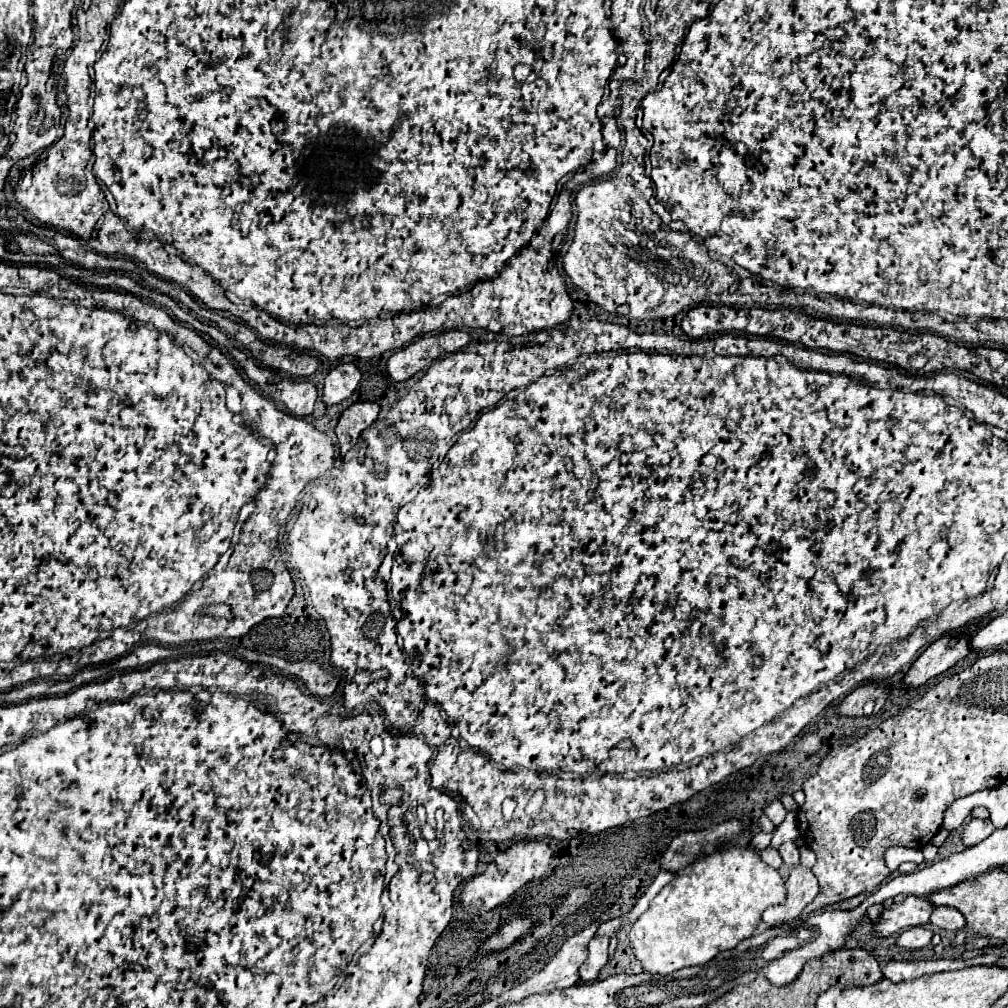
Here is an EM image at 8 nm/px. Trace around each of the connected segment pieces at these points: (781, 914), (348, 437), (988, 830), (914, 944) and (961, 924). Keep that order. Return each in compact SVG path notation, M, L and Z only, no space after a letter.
M796 865L792 869L792 873L786 881L786 887L788 887L788 901L778 907L768 907L762 913L762 921L768 927L778 927L778 925L798 919L802 915L804 907L814 901L814 897L818 895L818 889L820 889L814 873L804 869L802 865Z
M360 401L360 403L350 405L340 415L340 421L336 427L336 437L340 443L342 457L356 445L360 433L376 421L378 413L380 413L380 405L376 401Z
M972 819L972 821L966 825L964 833L962 833L962 843L964 843L966 847L972 847L972 845L984 841L988 835L992 835L994 829L996 829L996 827L992 825L990 819Z
M910 927L906 929L900 937L898 937L898 945L904 949L920 949L926 947L932 939L932 931L930 929L922 929L922 927Z
M936 907L930 923L938 929L946 929L946 931L960 931L966 927L966 919L958 909L952 907Z

